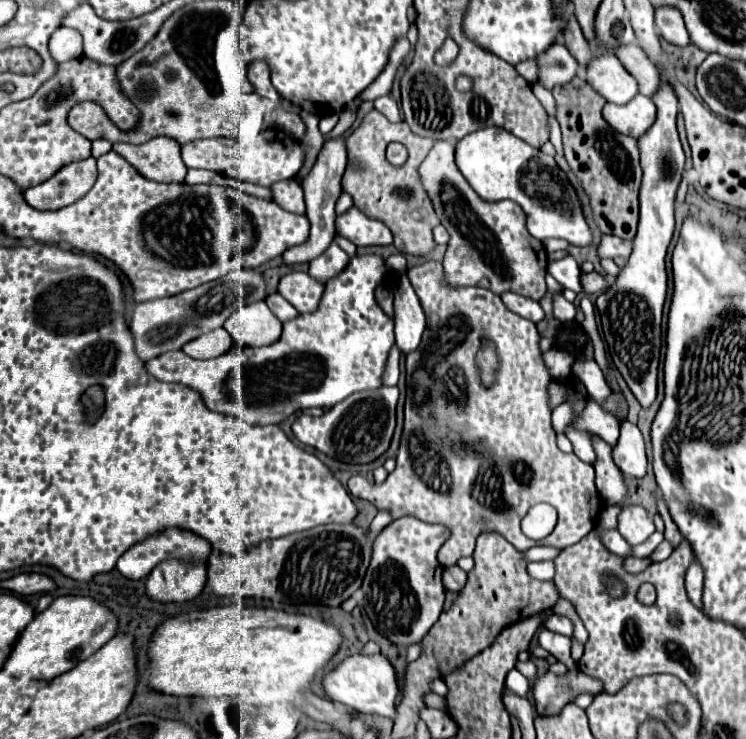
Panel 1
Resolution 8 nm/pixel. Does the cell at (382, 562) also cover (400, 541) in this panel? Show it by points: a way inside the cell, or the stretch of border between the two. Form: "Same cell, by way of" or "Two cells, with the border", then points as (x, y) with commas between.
Same cell, by way of (380, 544)

